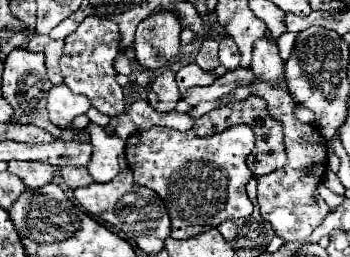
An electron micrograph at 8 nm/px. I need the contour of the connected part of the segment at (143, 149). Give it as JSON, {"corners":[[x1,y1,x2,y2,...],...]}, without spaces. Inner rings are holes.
{"corners":[[245,124,229,126,229,130,223,130,221,134,213,134,209,138,199,138,191,130,179,132,175,128,153,126,149,130,137,130,135,134,129,136,125,156,127,156,135,182,147,188,153,188,165,202,169,218,171,218,171,236,183,240,203,230,215,228,223,220,237,220,253,212,253,204,245,192,245,184,253,176,245,164,245,158,253,150,253,144,255,144,253,130]]}

